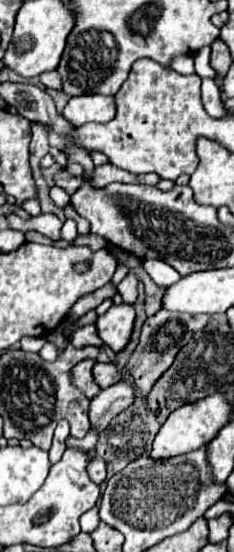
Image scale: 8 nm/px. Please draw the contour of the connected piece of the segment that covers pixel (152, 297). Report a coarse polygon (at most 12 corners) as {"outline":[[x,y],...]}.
{"outline":[[146,273],[140,281],[146,287],[146,315],[162,307],[166,289],[156,287]]}

